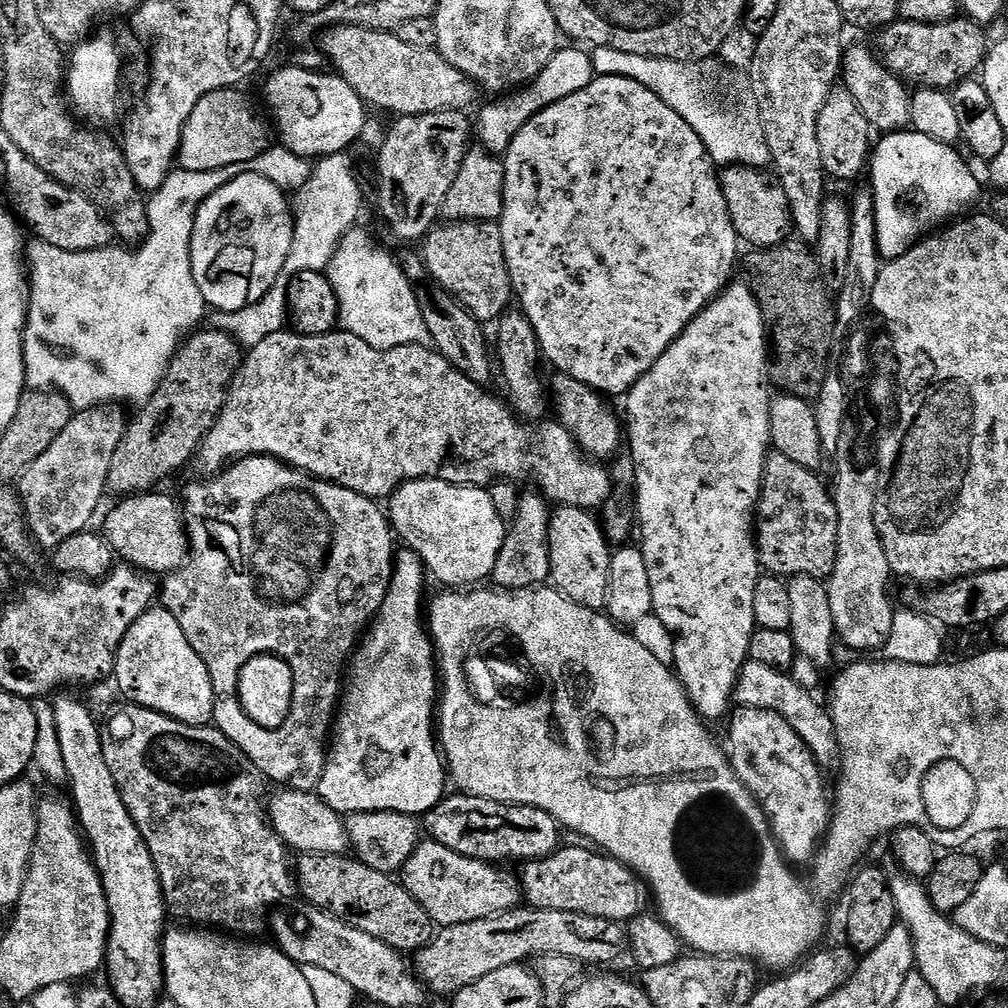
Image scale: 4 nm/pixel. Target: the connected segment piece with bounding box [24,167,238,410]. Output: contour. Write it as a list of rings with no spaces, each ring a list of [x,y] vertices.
[[[235,167],[218,170],[207,170],[201,173],[185,172],[174,170],[168,176],[168,181],[160,187],[148,200],[148,223],[150,231],[143,241],[138,252],[127,252],[124,248],[109,246],[99,248],[93,252],[71,252],[70,250],[58,250],[58,246],[50,246],[43,242],[29,243],[26,248],[26,267],[30,273],[30,299],[28,302],[28,327],[24,334],[24,366],[26,369],[26,380],[33,389],[52,390],[61,392],[71,402],[73,409],[83,410],[85,408],[97,408],[103,404],[118,404],[129,406],[143,406],[147,404],[149,398],[159,390],[164,382],[164,377],[168,375],[168,368],[172,365],[177,352],[201,327],[200,319],[206,313],[206,305],[202,298],[202,290],[198,290],[198,282],[194,278],[192,269],[192,235],[194,234],[194,222],[198,210],[204,205],[204,200],[210,198],[226,182],[230,182],[238,174]]]

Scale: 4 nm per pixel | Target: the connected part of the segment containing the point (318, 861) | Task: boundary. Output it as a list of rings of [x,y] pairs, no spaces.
[[[317,852],[301,855],[299,859],[298,888],[308,898],[309,905],[323,908],[325,912],[358,926],[358,930],[366,930],[366,934],[374,934],[374,938],[405,954],[415,954],[432,943],[434,921],[431,914],[395,875],[374,870],[348,854],[331,856]]]

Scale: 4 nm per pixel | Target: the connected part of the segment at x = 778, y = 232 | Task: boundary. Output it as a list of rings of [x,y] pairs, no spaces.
[[[744,164],[728,166],[719,173],[720,188],[730,210],[737,237],[753,249],[773,248],[793,235],[793,220],[786,191],[771,171],[747,168]]]

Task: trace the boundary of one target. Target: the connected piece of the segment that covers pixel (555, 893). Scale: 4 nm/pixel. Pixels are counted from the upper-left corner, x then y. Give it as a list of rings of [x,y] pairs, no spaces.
[[[564,846],[541,860],[527,861],[522,871],[522,892],[527,903],[534,908],[566,910],[621,922],[641,915],[645,911],[646,888],[640,877],[620,860],[588,848]]]

